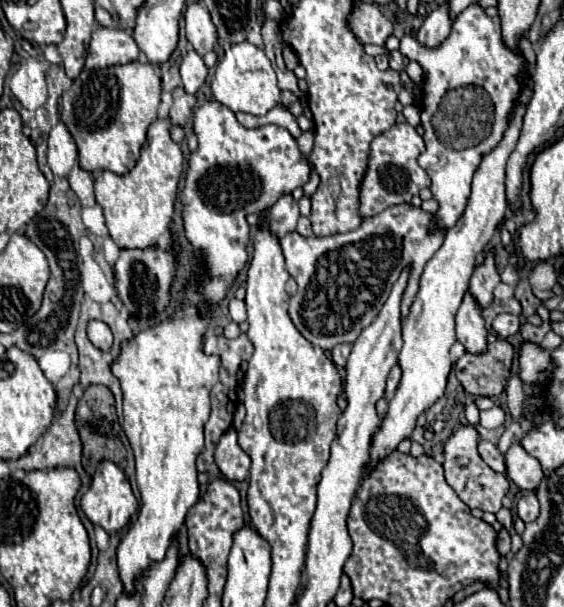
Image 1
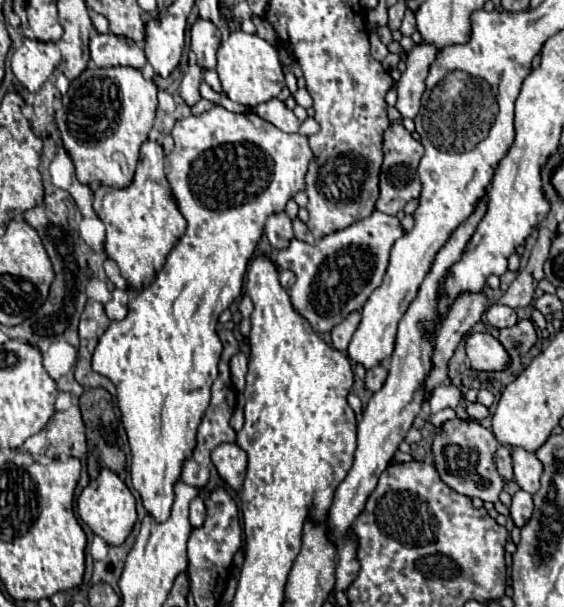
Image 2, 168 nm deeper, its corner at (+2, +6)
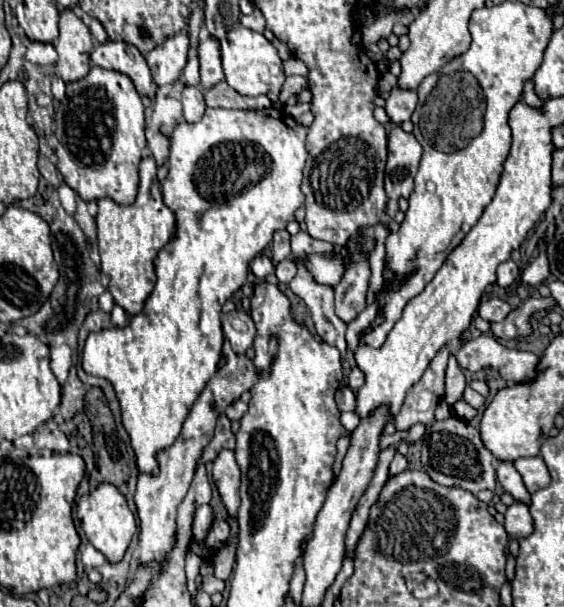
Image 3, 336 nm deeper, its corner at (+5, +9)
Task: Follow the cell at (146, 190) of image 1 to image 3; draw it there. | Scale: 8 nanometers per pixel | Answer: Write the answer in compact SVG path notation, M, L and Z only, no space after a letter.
M153 157L141 159L139 165L139 193L135 203L119 205L109 197L97 201L97 239L101 253L101 269L109 273L109 291L117 305L125 309L127 315L143 309L145 297L155 287L155 257L157 253L175 237L177 219L175 213L163 203L161 187L157 181L157 163Z

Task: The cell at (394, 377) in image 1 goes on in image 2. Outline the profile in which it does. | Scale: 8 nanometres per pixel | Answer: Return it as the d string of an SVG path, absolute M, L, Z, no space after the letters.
M380 364L380 366L374 366L374 368L370 368L370 370L366 370L364 388L370 390L370 392L378 392L380 386L384 384L386 376L388 376L388 370L386 370L386 366L382 366L382 364Z

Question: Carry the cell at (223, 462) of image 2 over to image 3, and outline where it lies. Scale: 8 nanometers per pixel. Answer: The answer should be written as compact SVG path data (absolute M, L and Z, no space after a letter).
M221 449L217 459L213 461L213 481L219 489L219 495L231 515L237 513L239 507L239 485L241 485L241 471L231 449Z

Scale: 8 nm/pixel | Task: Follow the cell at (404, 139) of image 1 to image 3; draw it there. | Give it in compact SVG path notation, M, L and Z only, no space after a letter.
M393 125L389 131L389 157L385 167L385 191L387 191L387 207L385 215L393 217L399 211L397 201L401 197L409 199L413 193L413 179L421 159L421 145L413 137L413 133L405 133L399 125Z

